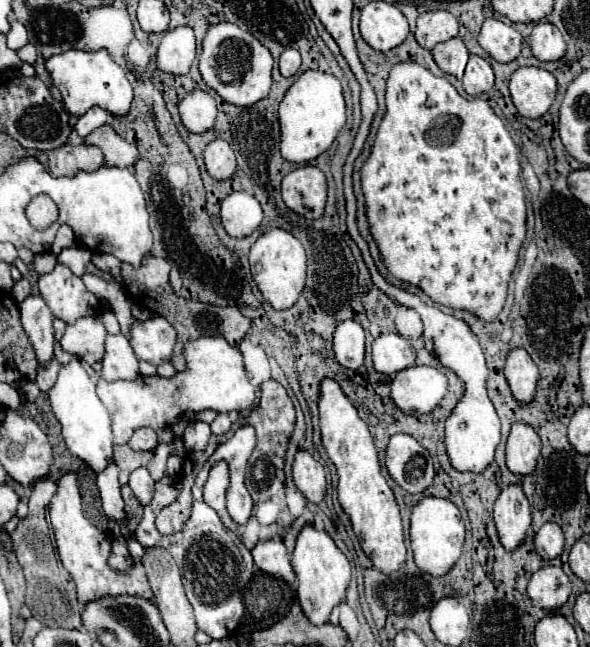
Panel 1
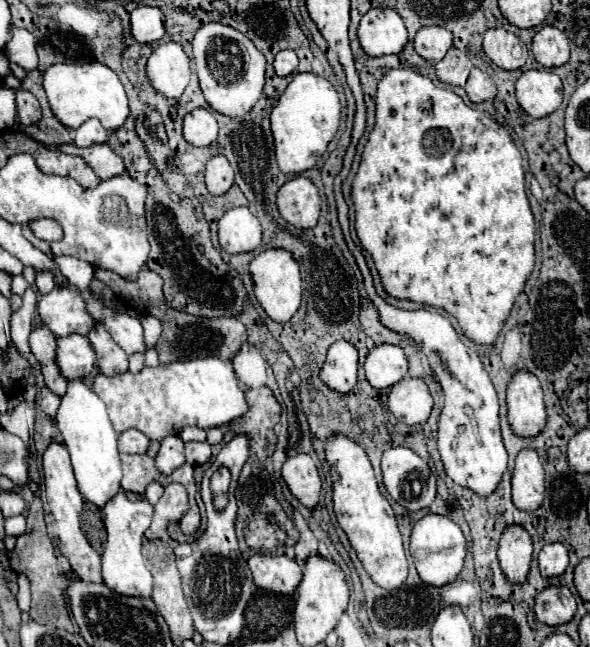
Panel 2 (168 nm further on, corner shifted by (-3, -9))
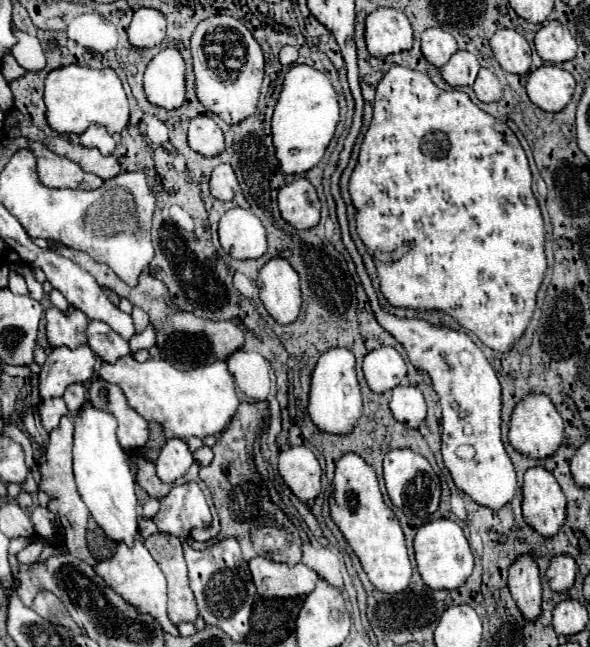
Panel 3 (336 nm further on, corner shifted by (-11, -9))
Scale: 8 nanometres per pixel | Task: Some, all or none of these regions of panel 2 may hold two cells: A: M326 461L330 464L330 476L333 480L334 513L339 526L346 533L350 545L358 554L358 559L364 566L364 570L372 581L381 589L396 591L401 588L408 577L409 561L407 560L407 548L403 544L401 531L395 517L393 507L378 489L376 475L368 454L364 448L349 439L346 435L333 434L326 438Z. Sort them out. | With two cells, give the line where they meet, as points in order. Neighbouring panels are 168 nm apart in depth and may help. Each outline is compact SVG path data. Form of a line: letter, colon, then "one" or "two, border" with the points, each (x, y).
A: one

